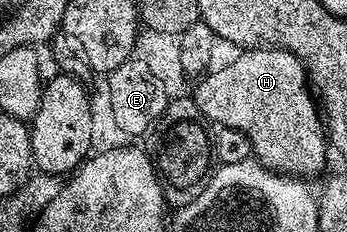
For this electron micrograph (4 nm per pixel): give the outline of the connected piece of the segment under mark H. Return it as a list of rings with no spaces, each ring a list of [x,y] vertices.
[[[259,47],[239,52],[235,61],[227,63],[223,69],[215,68],[193,86],[192,96],[196,107],[206,116],[207,122],[223,129],[240,131],[250,140],[253,156],[266,168],[276,173],[284,173],[299,179],[311,179],[326,165],[328,134],[320,112],[319,102],[308,84],[308,74],[302,60],[286,49]]]

